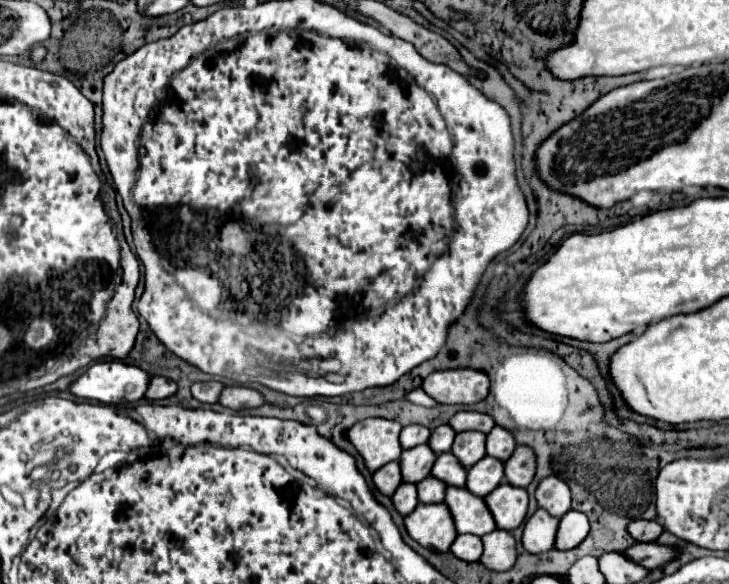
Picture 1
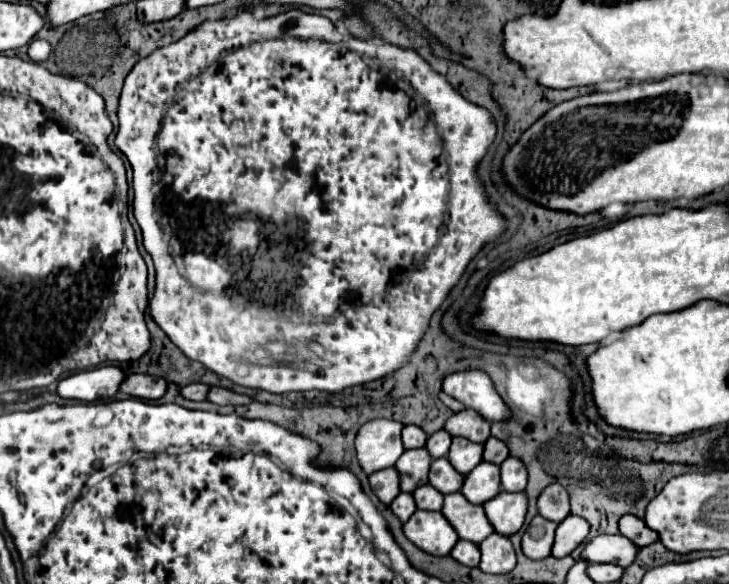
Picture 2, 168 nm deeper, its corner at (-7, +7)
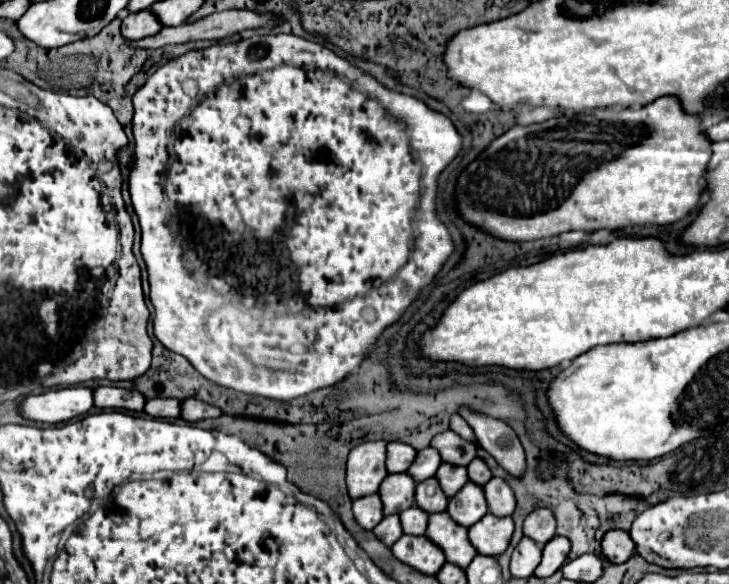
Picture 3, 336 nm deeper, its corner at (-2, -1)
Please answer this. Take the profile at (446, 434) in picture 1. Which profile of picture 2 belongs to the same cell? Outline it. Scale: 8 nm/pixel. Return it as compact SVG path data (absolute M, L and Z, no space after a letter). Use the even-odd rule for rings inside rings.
M439 430L427 438L425 448L431 454L431 458L443 458L449 452L449 444L451 444L451 436L445 430Z

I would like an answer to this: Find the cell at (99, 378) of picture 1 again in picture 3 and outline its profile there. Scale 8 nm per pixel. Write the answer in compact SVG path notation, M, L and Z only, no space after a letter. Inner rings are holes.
M70 386L28 396L20 404L20 414L36 422L58 424L94 408L94 390L86 386Z

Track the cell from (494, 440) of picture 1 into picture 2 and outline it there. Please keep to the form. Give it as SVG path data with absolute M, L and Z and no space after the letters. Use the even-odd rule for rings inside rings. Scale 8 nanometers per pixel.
M489 438L483 446L483 460L485 462L491 462L491 464L501 464L505 458L507 458L507 446L497 440L497 438Z

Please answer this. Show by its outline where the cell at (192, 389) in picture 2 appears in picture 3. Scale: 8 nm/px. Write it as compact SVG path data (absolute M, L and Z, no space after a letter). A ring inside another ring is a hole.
M154 398L146 402L144 412L152 418L180 418L182 402L174 398Z

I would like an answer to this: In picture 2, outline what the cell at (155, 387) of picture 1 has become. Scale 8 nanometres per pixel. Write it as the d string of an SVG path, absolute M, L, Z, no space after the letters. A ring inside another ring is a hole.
M129 374L125 376L125 380L119 386L121 392L133 396L133 398L141 398L141 400L159 400L165 390L167 384L163 378L157 376L145 376L145 374Z

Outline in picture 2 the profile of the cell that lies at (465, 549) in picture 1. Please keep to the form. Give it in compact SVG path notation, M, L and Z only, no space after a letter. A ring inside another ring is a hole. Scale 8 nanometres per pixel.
M459 540L451 550L451 558L467 568L475 568L479 564L479 548L475 544L467 544L467 540Z

